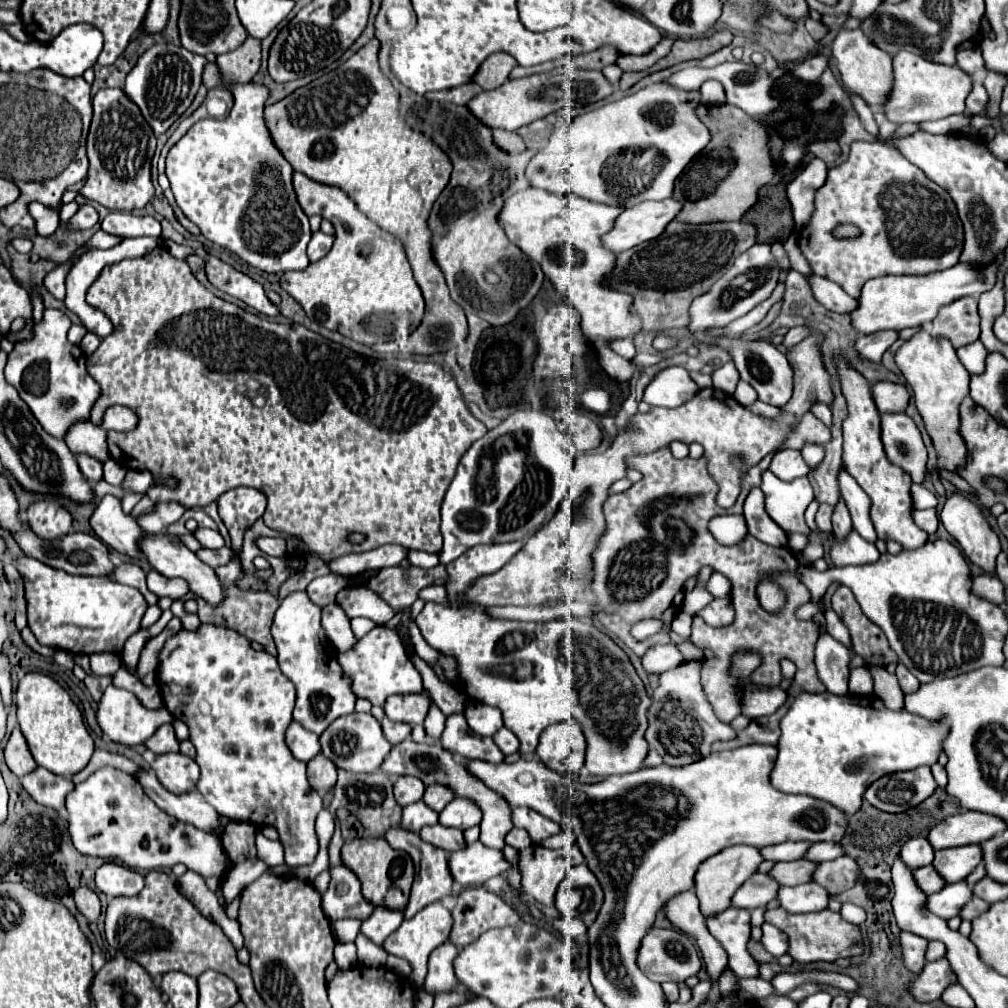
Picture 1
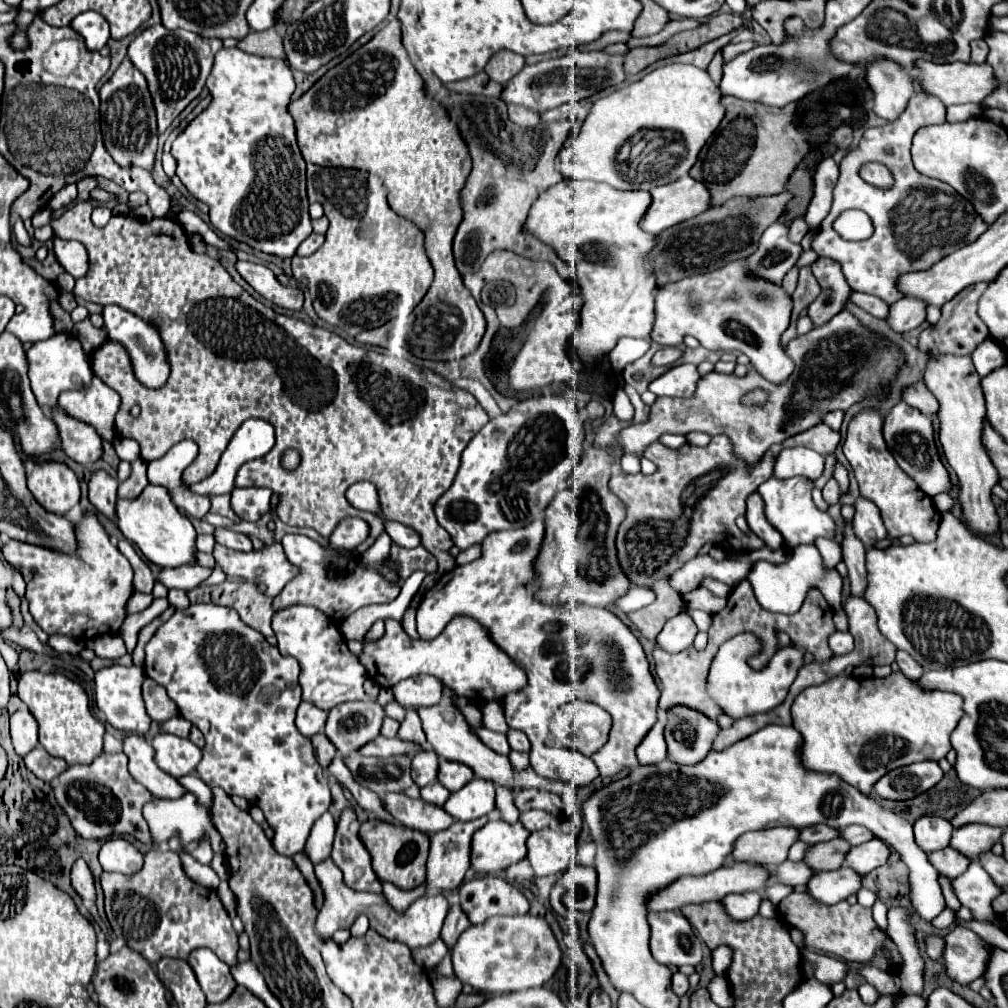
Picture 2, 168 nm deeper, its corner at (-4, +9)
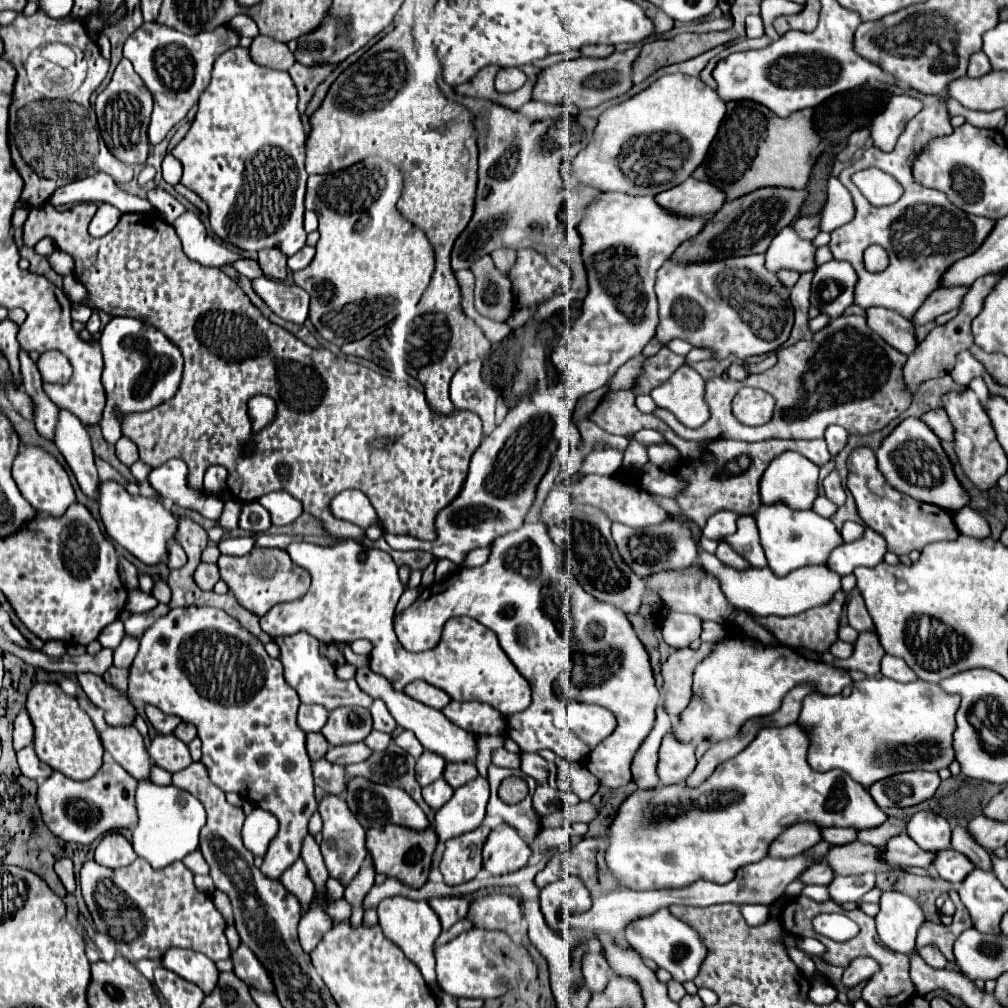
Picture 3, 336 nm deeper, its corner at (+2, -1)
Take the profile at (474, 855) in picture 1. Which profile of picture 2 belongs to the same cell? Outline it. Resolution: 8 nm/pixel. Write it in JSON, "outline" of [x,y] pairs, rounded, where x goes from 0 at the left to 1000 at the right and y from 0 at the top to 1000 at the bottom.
{"outline":[[[486,813],[468,832],[468,862],[474,868],[496,866],[504,858],[522,850],[522,830],[526,824],[514,814],[504,818],[496,813]]]}

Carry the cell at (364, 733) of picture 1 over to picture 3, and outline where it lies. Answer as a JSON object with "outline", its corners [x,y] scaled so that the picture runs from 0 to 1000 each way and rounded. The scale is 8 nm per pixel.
{"outline":[[[335,701],[325,709],[319,729],[327,739],[345,739],[361,735],[369,725],[367,705],[361,701]]]}

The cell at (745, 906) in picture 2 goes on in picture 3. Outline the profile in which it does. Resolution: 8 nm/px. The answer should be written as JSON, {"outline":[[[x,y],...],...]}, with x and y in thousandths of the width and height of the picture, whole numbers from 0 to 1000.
{"outline":[[[734,898],[734,906],[742,918],[754,918],[762,914],[762,900],[760,898]]]}

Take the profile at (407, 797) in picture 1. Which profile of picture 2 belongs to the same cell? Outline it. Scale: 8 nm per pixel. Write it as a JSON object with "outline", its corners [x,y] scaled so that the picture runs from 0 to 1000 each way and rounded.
{"outline":[[[419,743],[409,753],[409,773],[421,781],[433,775],[435,769],[435,749],[429,743]]]}

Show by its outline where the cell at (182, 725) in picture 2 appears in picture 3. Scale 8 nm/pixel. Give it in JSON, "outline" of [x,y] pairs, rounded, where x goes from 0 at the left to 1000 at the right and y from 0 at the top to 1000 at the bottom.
{"outline":[[[179,717],[179,719],[173,723],[173,729],[175,729],[179,735],[188,737],[188,735],[194,731],[194,723],[192,723],[190,719],[187,719],[187,717]]]}

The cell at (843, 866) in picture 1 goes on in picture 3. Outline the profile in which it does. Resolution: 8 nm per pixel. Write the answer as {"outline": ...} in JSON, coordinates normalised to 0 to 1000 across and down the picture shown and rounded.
{"outline":[[[899,826],[885,830],[873,844],[875,856],[881,856],[883,860],[893,860],[893,862],[901,862],[901,860],[923,862],[925,852],[927,848],[921,848],[921,844],[913,844],[913,840],[909,840],[909,836]]]}

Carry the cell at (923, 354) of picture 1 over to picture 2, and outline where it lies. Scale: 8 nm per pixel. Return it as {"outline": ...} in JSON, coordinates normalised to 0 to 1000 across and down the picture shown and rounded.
{"outline":[[[933,352],[925,354],[919,368],[917,380],[927,390],[933,400],[931,416],[933,416],[933,439],[937,443],[938,455],[952,477],[952,493],[950,499],[956,505],[958,519],[962,525],[974,531],[982,531],[990,525],[990,511],[982,495],[984,483],[992,477],[986,459],[980,453],[980,447],[974,439],[974,426],[976,426],[976,392],[972,384],[972,374],[966,366],[962,354],[948,354],[948,352]]]}

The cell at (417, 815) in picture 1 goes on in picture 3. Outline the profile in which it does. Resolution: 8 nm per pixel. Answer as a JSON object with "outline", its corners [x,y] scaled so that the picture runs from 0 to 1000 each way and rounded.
{"outline":[[[435,773],[433,777],[427,777],[425,781],[419,783],[419,791],[427,803],[437,803],[442,795],[446,795],[448,789],[450,789],[450,783],[444,781],[444,777],[440,777],[440,773]]]}

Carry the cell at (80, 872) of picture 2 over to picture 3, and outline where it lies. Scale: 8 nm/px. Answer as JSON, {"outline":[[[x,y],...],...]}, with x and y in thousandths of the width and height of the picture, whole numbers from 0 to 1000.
{"outline":[[[65,850],[58,852],[56,854],[56,866],[58,866],[62,878],[65,880],[65,884],[73,886],[73,882],[75,882],[75,870],[73,870],[73,858],[71,858],[71,854],[65,852]]]}

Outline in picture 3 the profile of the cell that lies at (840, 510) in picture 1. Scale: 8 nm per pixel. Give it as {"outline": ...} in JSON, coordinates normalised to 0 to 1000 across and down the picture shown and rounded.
{"outline":[[[851,582],[843,588],[843,596],[841,596],[841,618],[849,624],[849,626],[859,626],[859,624],[867,624],[867,618],[861,610],[861,604],[857,600],[857,594],[851,586]]]}

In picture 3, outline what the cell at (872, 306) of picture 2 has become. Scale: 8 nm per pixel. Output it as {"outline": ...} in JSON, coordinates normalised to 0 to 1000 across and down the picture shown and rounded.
{"outline":[[[861,305],[859,314],[861,314],[861,324],[867,330],[871,330],[881,342],[885,342],[897,352],[905,350],[905,344],[909,344],[909,336],[903,316],[897,316],[889,309],[877,305]]]}

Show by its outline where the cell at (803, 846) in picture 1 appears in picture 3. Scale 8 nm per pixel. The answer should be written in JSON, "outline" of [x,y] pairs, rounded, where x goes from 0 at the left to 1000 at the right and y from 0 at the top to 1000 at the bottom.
{"outline":[[[823,820],[823,822],[813,822],[815,834],[821,834],[823,838],[839,838],[849,832],[849,824],[843,824],[843,820]]]}

